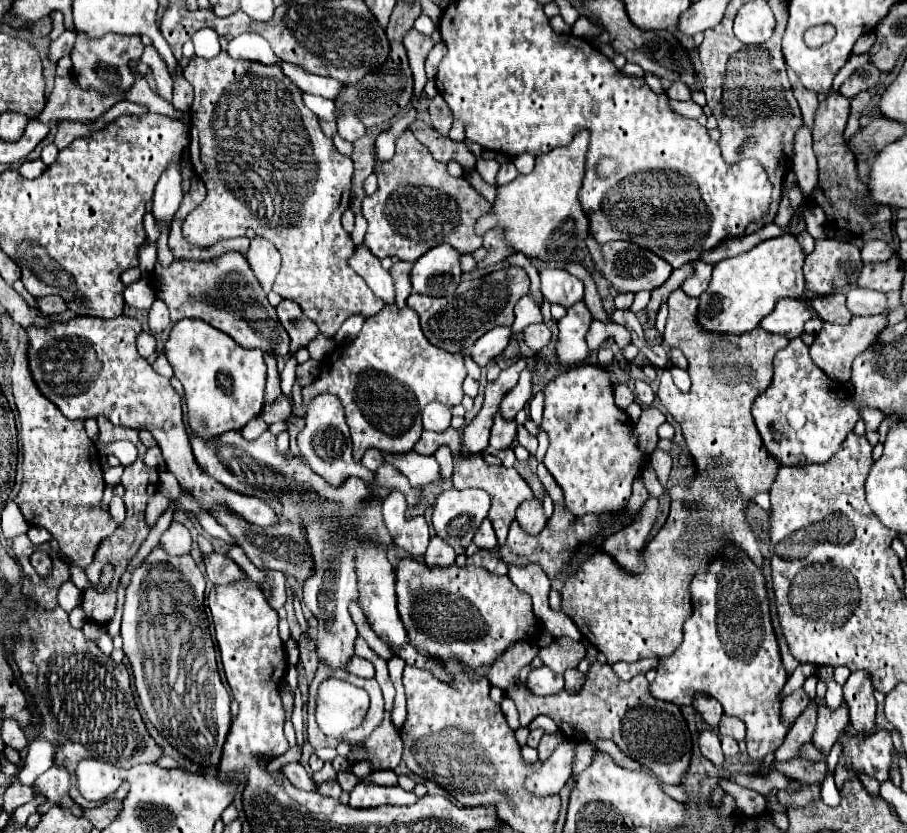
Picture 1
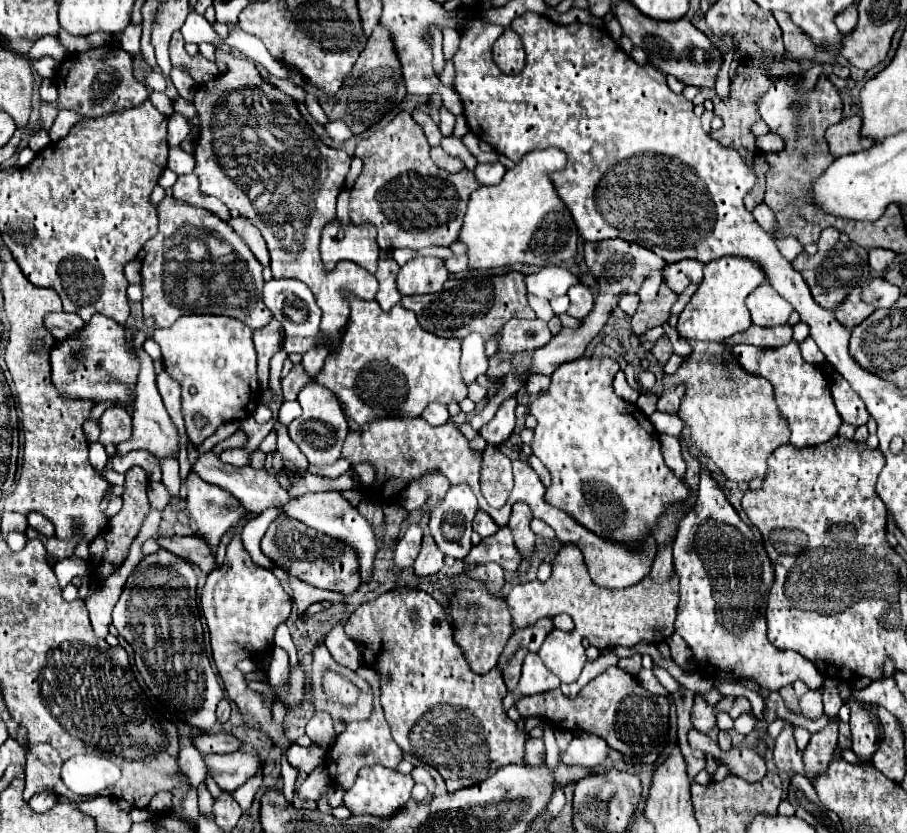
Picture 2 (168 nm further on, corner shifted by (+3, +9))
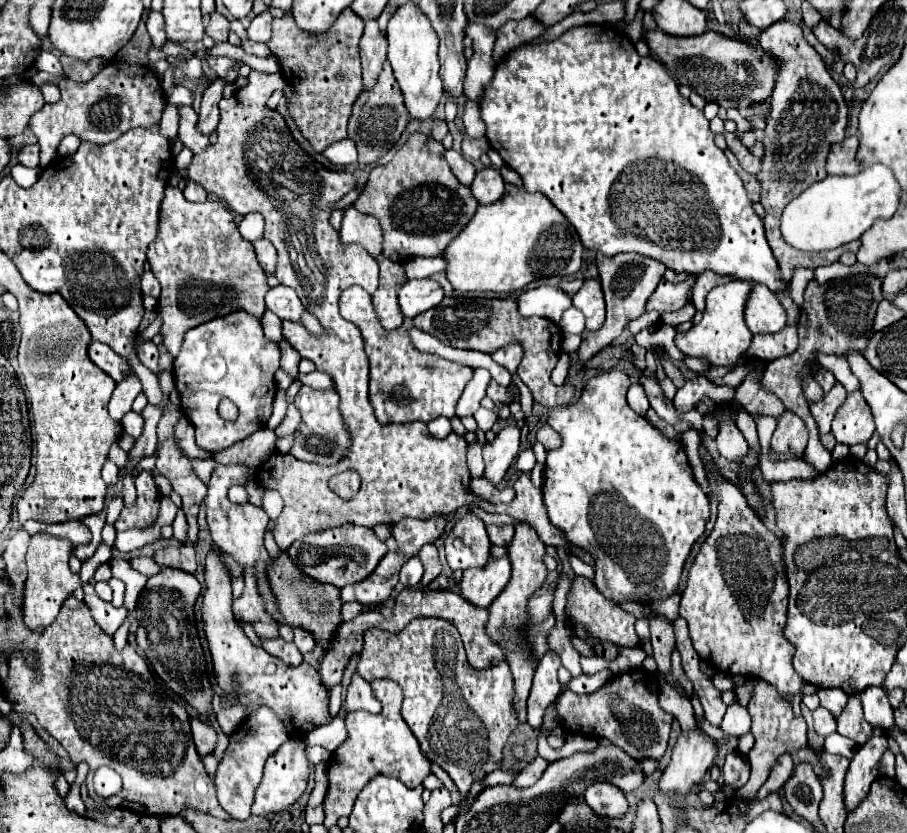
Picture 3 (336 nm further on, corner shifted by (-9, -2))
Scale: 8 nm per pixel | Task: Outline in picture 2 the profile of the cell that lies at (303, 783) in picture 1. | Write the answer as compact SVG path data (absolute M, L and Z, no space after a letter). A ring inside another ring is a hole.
M222 731L220 733L200 733L200 735L192 737L192 743L202 755L232 753L232 751L244 749L244 745L236 737L232 737L230 733L222 733Z

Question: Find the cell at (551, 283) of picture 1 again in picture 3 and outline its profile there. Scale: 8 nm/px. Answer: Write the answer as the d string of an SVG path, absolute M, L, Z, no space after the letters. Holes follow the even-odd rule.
M538 286L518 296L518 308L522 316L542 316L552 322L558 322L564 310L568 310L570 306L570 294L566 294L558 286Z

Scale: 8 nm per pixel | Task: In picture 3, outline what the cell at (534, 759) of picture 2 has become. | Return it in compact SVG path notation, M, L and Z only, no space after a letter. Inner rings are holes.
M536 756L522 772L520 772L520 776L512 782L514 786L530 786L530 784L534 784L540 776L542 776L542 772L546 770L546 766L548 766L548 762L542 758L542 756Z

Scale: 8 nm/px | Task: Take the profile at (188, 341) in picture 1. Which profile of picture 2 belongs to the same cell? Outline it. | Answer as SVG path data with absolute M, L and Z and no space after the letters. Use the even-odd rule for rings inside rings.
M188 315L172 327L156 329L152 337L162 349L164 371L182 387L182 415L188 437L200 445L222 423L244 421L260 403L260 383L256 377L256 349L252 329L222 315ZM200 415L206 425L198 427L194 417Z

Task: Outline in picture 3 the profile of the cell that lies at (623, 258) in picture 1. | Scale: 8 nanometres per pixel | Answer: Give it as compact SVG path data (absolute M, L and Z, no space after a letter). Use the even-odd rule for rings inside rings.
M598 254L596 266L600 272L600 282L602 282L602 290L604 290L604 298L606 298L606 322L596 332L590 332L590 330L582 332L582 344L576 352L580 364L586 364L600 350L610 346L622 334L624 326L630 320L634 320L646 312L646 304L648 304L650 296L654 294L656 286L660 284L662 274L666 272L666 264L662 264L654 258L648 258L648 256L638 256L638 254L618 254L612 258Z

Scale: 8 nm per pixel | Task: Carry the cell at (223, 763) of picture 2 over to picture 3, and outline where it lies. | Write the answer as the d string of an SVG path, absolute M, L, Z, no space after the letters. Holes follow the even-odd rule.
M288 740L286 744L282 744L274 754L268 756L266 766L264 766L264 778L256 788L254 794L254 804L252 804L252 814L258 816L266 816L270 812L280 812L284 808L288 808L290 804L294 804L302 792L306 790L308 784L308 776L310 776L310 762L306 758L304 752L304 744L298 740Z

